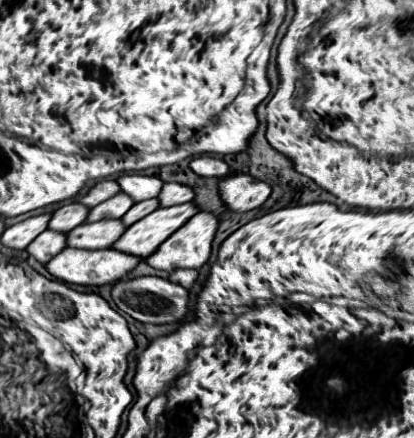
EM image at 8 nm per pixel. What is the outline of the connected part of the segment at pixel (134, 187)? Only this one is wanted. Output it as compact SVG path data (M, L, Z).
M123 175L117 179L119 187L123 193L127 193L135 203L153 199L161 193L163 181L157 177L147 177L147 175Z

